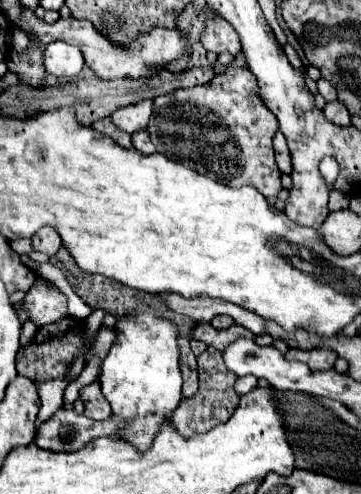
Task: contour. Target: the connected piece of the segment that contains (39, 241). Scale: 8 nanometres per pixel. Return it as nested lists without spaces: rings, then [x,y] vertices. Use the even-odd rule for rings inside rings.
[[[41,228],[33,238],[33,250],[35,252],[43,252],[47,256],[55,256],[57,250],[61,248],[61,238],[57,236],[57,232],[53,228]]]

